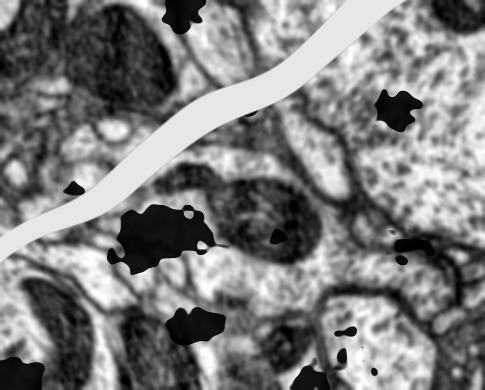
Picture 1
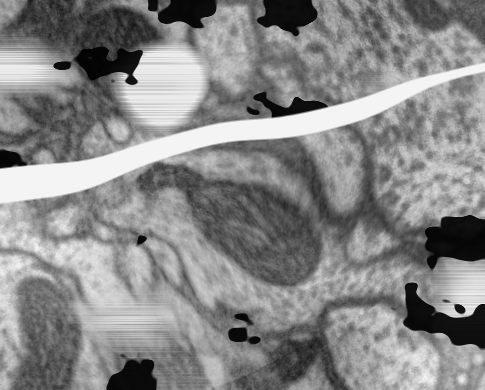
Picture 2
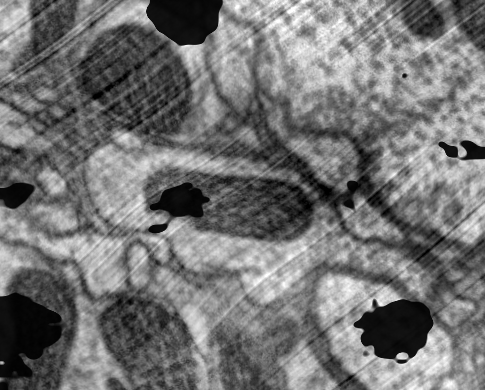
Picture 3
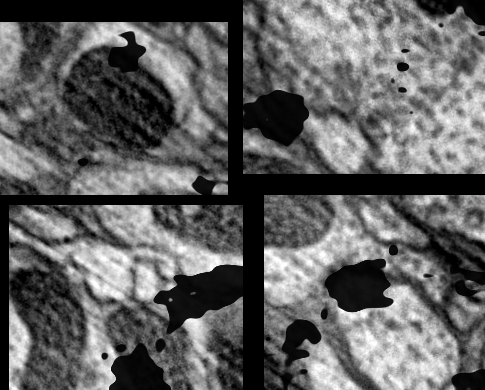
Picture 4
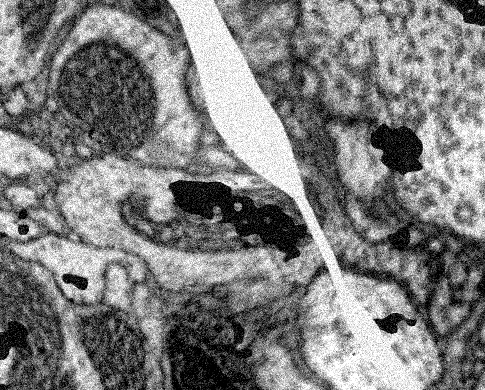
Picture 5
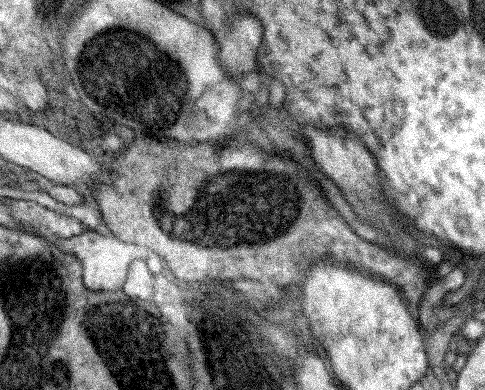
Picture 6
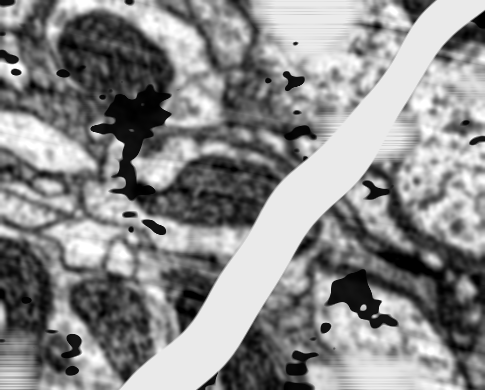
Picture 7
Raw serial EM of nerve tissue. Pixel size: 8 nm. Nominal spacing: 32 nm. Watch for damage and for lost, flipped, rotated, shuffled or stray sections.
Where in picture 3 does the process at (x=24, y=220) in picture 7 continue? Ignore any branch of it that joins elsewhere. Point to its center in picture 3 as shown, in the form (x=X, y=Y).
(x=58, y=218)

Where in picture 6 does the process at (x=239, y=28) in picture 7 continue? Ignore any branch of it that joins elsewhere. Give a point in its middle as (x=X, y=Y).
(x=239, y=36)

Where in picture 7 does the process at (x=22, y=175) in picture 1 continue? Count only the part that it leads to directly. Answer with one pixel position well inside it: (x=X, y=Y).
(x=50, y=187)

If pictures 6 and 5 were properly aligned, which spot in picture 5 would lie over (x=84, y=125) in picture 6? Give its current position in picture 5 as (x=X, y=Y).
(x=56, y=130)

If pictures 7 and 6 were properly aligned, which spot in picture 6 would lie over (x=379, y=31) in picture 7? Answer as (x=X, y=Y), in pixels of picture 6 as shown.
(x=393, y=40)

